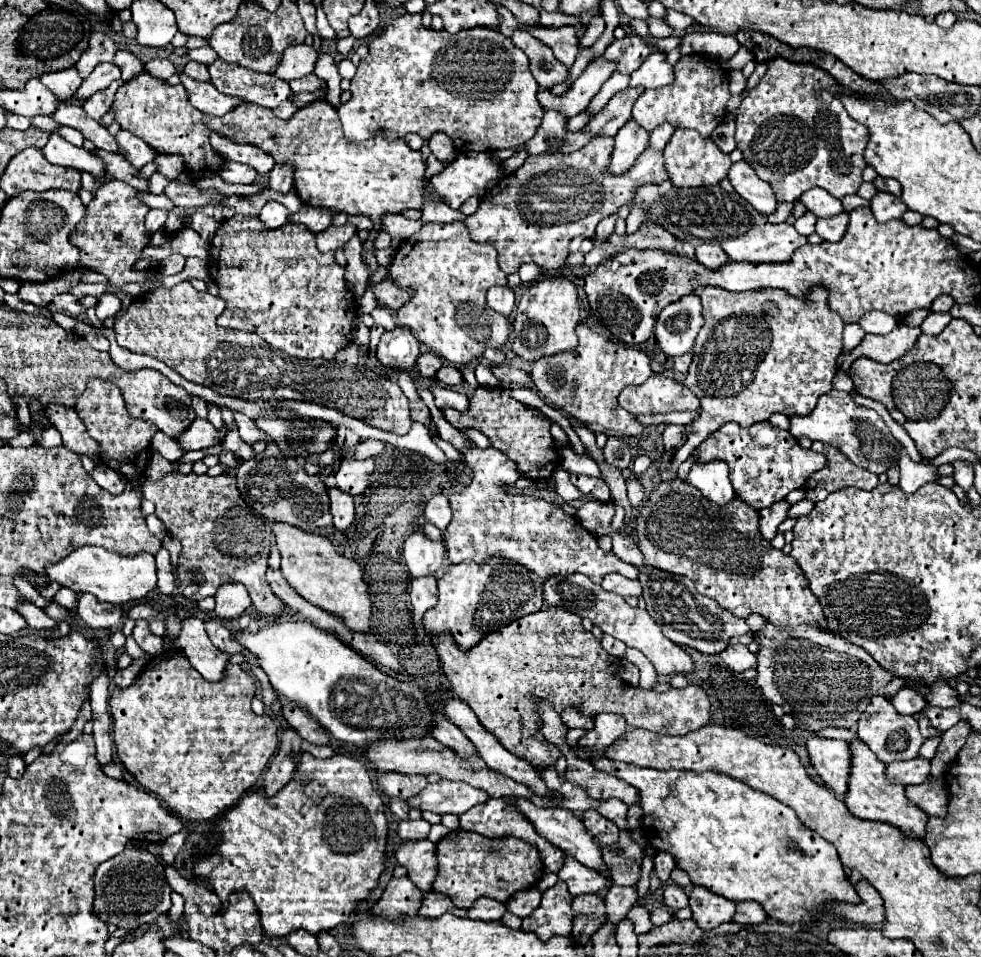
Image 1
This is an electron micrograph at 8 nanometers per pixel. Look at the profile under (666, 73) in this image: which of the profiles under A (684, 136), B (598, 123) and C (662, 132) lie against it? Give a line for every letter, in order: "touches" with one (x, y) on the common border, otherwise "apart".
A: apart
B: touches (637, 86)
C: apart

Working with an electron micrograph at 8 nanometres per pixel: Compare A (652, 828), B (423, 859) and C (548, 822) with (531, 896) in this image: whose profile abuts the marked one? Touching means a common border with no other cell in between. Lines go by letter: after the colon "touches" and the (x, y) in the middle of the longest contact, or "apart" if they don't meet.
A: apart
B: apart
C: apart

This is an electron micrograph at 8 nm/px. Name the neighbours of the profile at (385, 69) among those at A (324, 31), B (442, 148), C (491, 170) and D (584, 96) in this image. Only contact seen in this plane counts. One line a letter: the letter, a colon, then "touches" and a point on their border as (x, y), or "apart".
A: apart
B: touches (448, 137)
C: touches (474, 151)
D: touches (538, 101)

